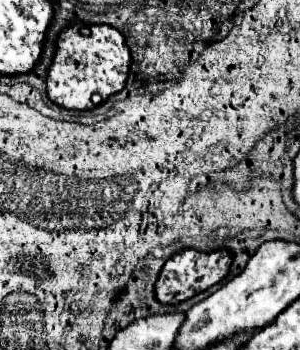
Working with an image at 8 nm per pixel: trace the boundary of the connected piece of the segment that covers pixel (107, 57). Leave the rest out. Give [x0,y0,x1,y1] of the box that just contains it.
[47,21,131,111]

